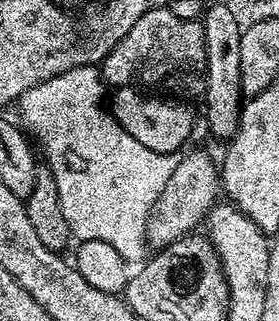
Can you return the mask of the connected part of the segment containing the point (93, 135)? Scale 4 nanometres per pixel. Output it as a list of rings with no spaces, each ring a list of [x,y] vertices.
[[[84,65],[83,67],[75,67],[71,71],[63,71],[43,83],[31,87],[22,95],[19,102],[19,108],[21,108],[21,118],[19,118],[19,121],[31,134],[32,140],[36,142],[39,149],[39,144],[41,144],[42,150],[40,149],[40,152],[43,154],[44,164],[51,171],[51,175],[55,179],[55,187],[59,187],[59,207],[63,207],[63,219],[67,219],[70,234],[78,242],[102,241],[103,243],[111,243],[111,247],[115,247],[115,251],[119,251],[119,255],[123,255],[126,263],[134,263],[133,261],[137,260],[137,262],[140,262],[146,256],[145,249],[147,250],[145,221],[149,217],[149,212],[153,210],[155,199],[159,199],[163,187],[167,187],[167,179],[171,179],[171,175],[177,167],[179,157],[177,153],[151,151],[151,147],[143,147],[143,143],[139,143],[139,139],[134,139],[131,135],[127,135],[127,131],[123,131],[123,127],[119,127],[119,123],[107,108],[107,93],[105,97],[105,92],[107,92],[107,86],[101,79],[101,70],[98,66]]]

